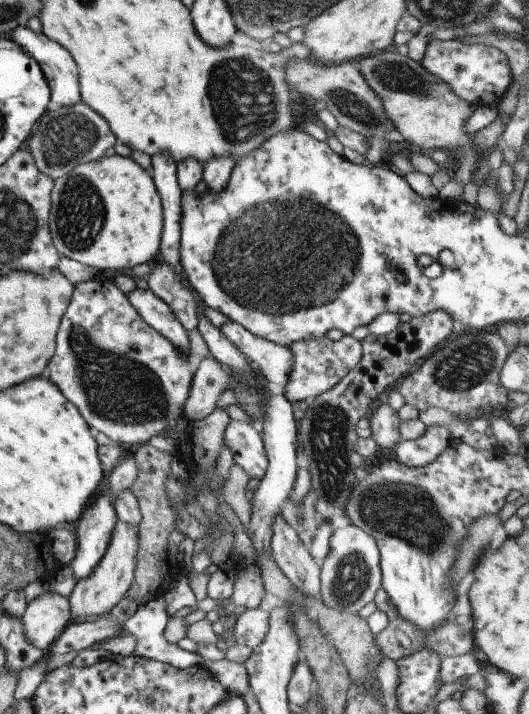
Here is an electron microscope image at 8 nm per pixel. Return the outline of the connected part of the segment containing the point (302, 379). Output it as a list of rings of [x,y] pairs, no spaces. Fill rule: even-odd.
[[[323,335],[291,342],[287,350],[291,352],[291,370],[287,376],[287,384],[283,386],[283,398],[290,403],[301,400],[308,402],[335,386],[335,383],[347,374],[347,370],[358,364],[361,358],[361,341],[351,335],[344,335],[335,341]]]

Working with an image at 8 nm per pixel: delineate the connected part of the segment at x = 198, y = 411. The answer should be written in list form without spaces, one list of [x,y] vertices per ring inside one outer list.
[[[201,358],[183,406],[185,417],[195,422],[207,416],[215,408],[215,402],[223,390],[228,388],[229,382],[229,376],[217,360]]]

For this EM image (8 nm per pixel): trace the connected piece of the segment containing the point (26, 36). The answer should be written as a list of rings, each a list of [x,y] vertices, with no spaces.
[[[15,26],[14,30],[7,32],[7,37],[21,46],[39,65],[43,76],[46,78],[47,86],[49,86],[51,106],[73,106],[75,102],[79,102],[81,98],[79,83],[77,82],[77,66],[75,66],[75,61],[63,46],[59,46],[43,33],[36,34],[32,32],[27,26]]]

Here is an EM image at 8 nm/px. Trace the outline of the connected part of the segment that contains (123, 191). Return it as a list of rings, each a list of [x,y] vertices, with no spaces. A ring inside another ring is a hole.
[[[115,153],[80,163],[67,176],[53,181],[50,198],[47,226],[53,246],[60,256],[75,260],[100,274],[105,268],[123,270],[145,264],[159,252],[163,226],[161,200],[150,174],[130,157],[123,158]]]

